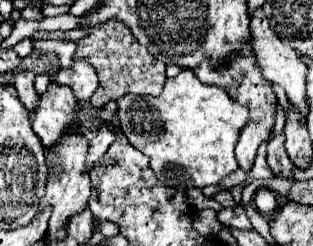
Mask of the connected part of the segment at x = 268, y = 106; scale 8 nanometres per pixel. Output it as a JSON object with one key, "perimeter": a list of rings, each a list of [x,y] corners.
{"perimeter":[[[248,42],[244,46],[244,52],[238,54],[238,56],[232,56],[230,62],[226,62],[224,66],[214,68],[208,62],[202,62],[202,66],[194,70],[194,74],[204,84],[216,84],[216,86],[224,88],[234,102],[244,104],[250,110],[250,122],[246,124],[246,128],[242,128],[242,134],[240,134],[238,144],[236,144],[236,160],[238,160],[238,166],[244,172],[250,172],[252,166],[254,166],[254,160],[256,160],[258,146],[264,140],[268,140],[268,136],[270,136],[270,130],[274,126],[274,110],[276,110],[276,104],[274,104],[276,102],[276,96],[272,92],[272,84],[262,78],[262,72],[260,72],[260,68],[256,64],[254,52],[252,52],[252,42]]]}

